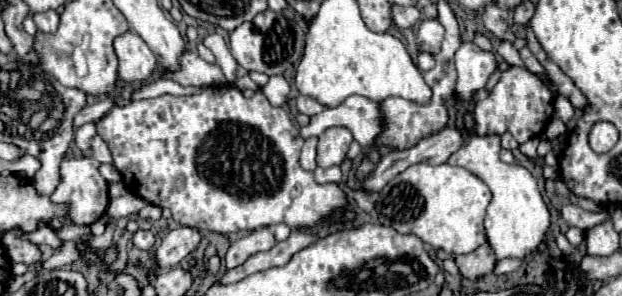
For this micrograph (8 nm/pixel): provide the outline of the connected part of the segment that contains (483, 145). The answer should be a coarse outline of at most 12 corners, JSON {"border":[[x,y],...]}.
{"border":[[473,136],[447,164],[481,178],[497,260],[525,258],[551,214],[537,180],[499,160],[499,136]]}

